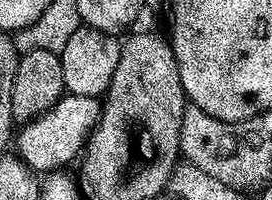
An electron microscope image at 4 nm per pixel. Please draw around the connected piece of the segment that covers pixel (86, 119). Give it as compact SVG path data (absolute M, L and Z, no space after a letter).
M66 93L50 110L24 123L16 131L16 153L33 170L60 171L73 157L74 161L84 151L85 143L89 140L89 133L97 127L100 115L101 102L98 99Z

